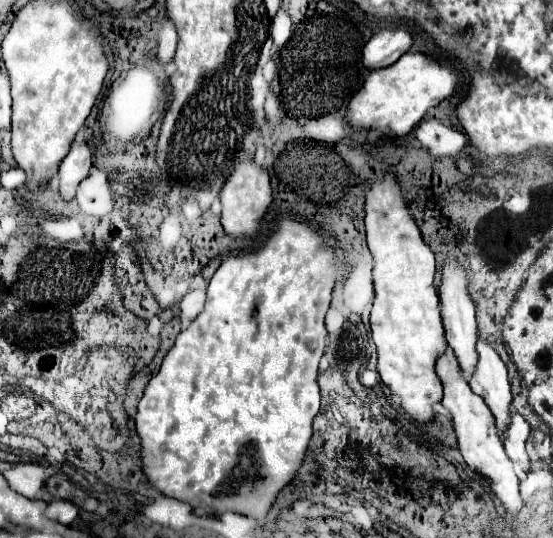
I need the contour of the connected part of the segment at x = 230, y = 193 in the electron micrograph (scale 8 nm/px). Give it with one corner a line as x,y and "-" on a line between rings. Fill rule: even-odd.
242,160
236,164
234,172
228,176
222,188
222,226
224,232
232,238
254,238
260,230
260,222
272,204
272,190
270,190
270,176
264,168
258,168
250,160

